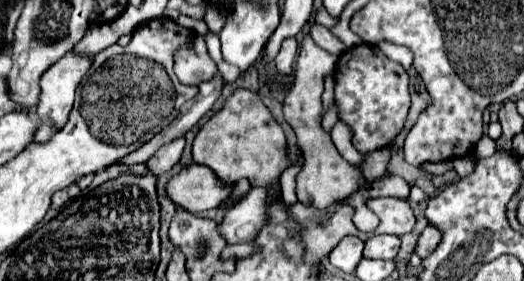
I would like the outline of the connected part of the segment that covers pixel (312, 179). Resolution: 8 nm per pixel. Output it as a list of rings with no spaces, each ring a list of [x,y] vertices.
[[[306,33],[304,41],[302,41],[302,49],[296,57],[292,89],[288,91],[288,95],[282,103],[284,119],[294,129],[294,133],[298,137],[298,145],[304,153],[304,165],[302,165],[300,173],[296,175],[298,201],[310,203],[318,209],[320,207],[326,209],[336,199],[348,197],[350,193],[358,191],[364,185],[364,177],[362,177],[360,169],[350,165],[346,159],[342,159],[342,155],[338,155],[330,135],[322,129],[322,99],[320,97],[322,97],[322,91],[324,91],[324,77],[334,71],[336,63],[338,63],[338,57],[320,49],[312,41],[310,33]]]

